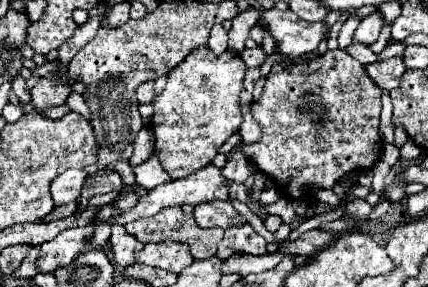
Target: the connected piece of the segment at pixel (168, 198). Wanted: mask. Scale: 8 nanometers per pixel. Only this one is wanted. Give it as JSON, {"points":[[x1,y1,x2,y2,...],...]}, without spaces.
{"points":[[208,163,204,165,204,169,198,169,196,173,190,173,188,177,182,177,182,179,174,179,174,181,168,181,168,183,162,183,158,187,154,187,152,191,148,191,146,197,140,199,140,203,128,211,128,213,122,213,120,217,112,219,112,223,120,223,120,225,126,225,130,221,136,221,140,217,152,217,156,215,158,211,162,211,164,207,174,207,174,205,198,205,198,203,204,203,204,201,212,201,212,199,230,199,230,185,226,183,224,175,220,173,220,169,214,165,214,163]]}

